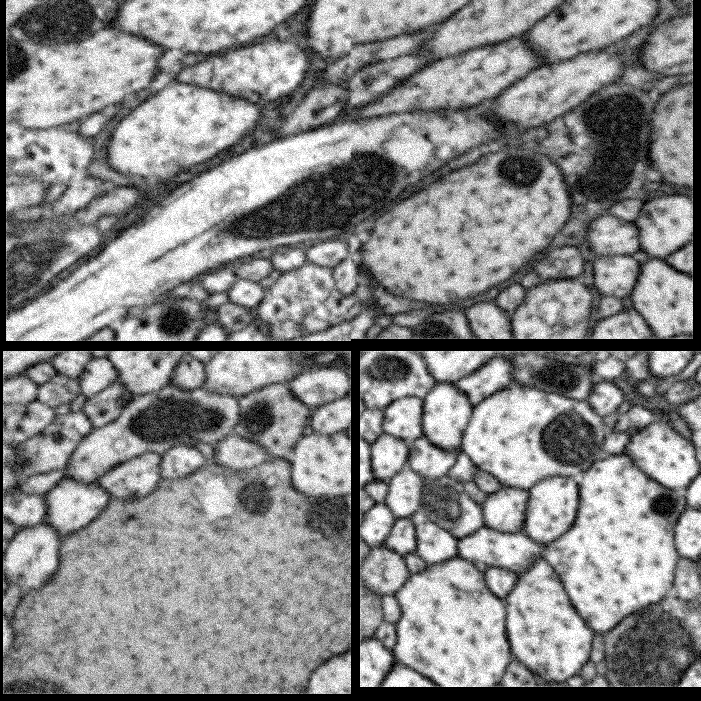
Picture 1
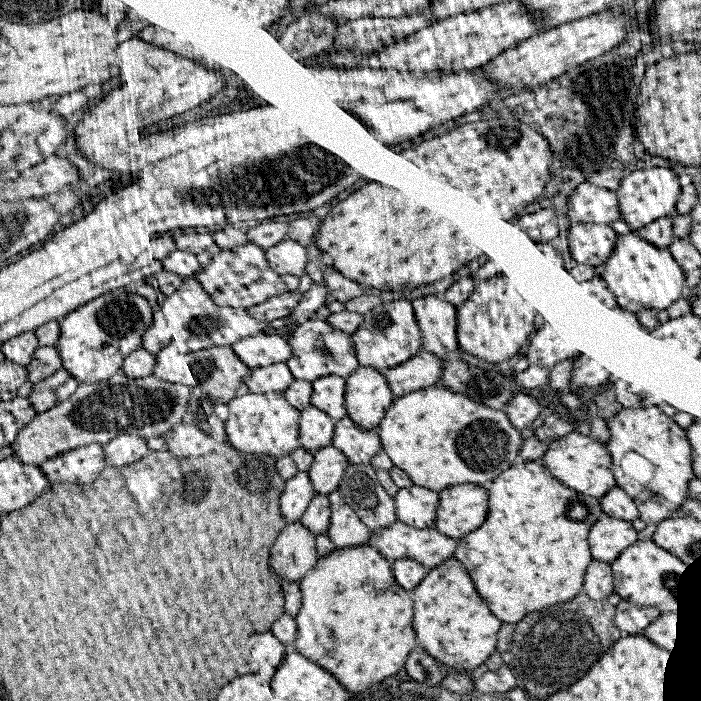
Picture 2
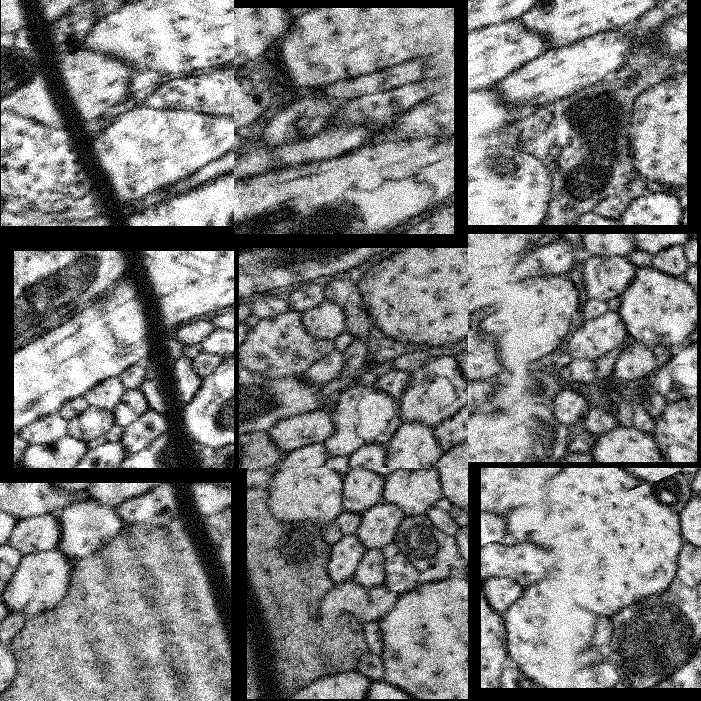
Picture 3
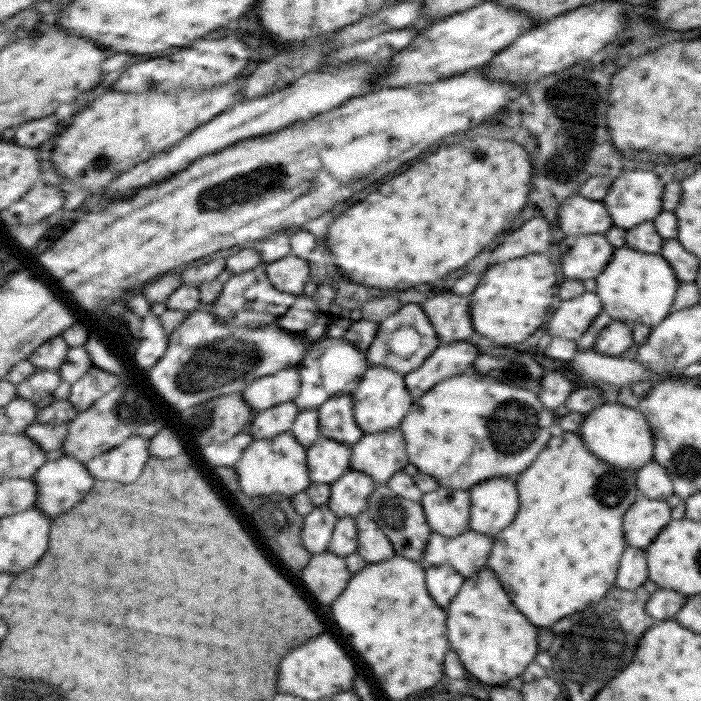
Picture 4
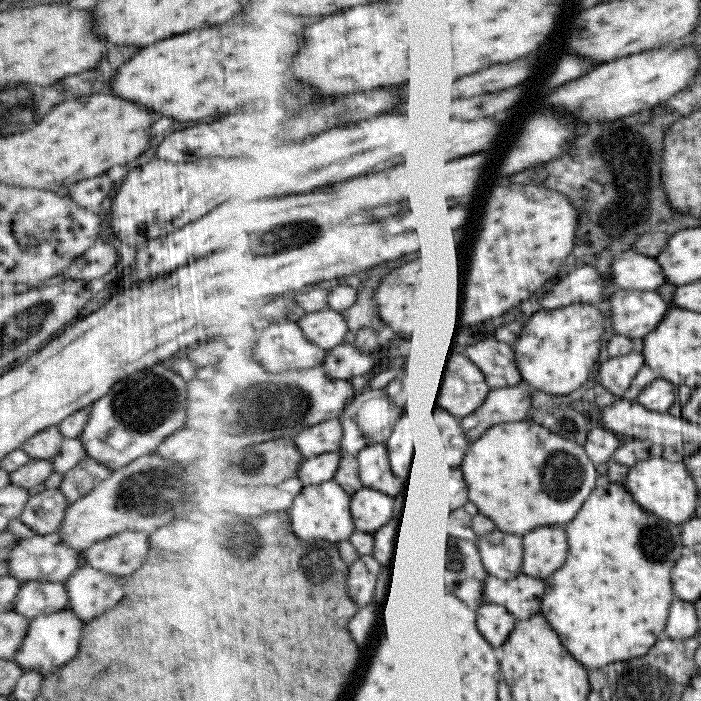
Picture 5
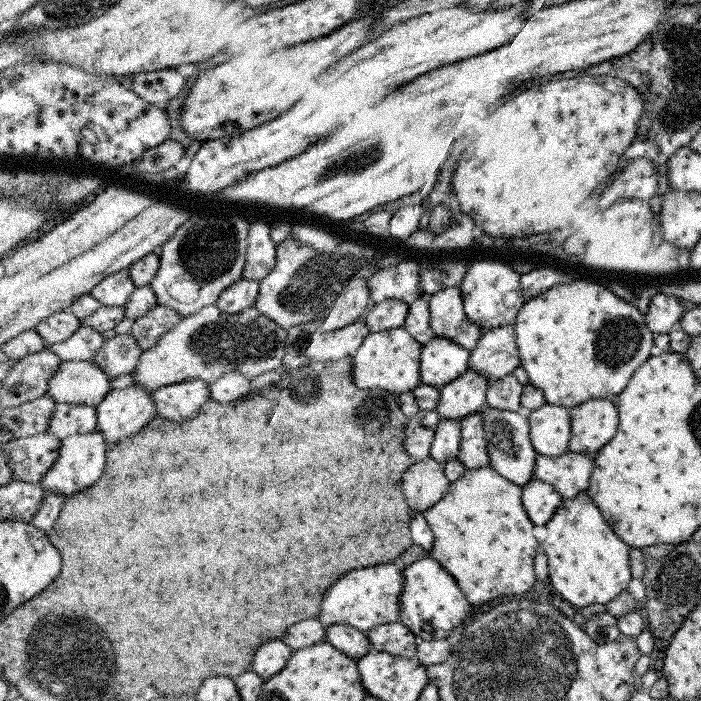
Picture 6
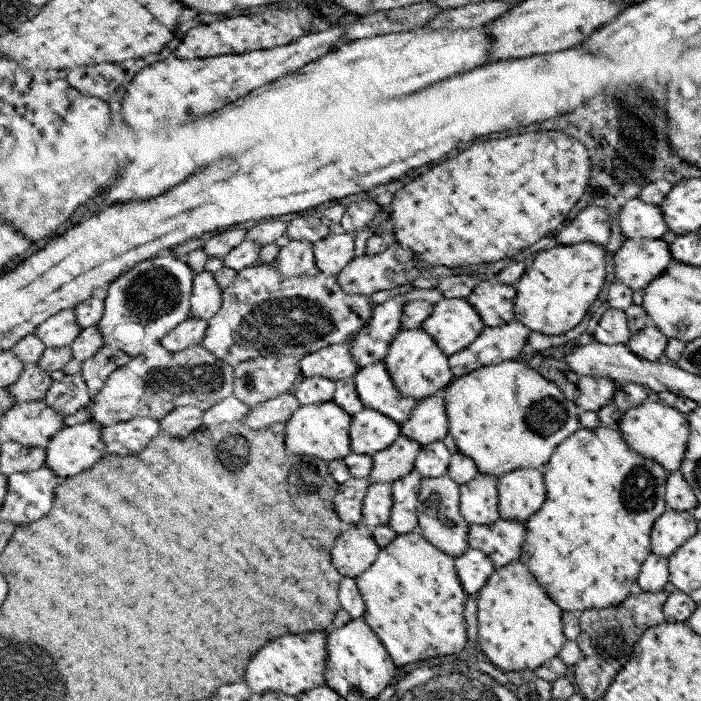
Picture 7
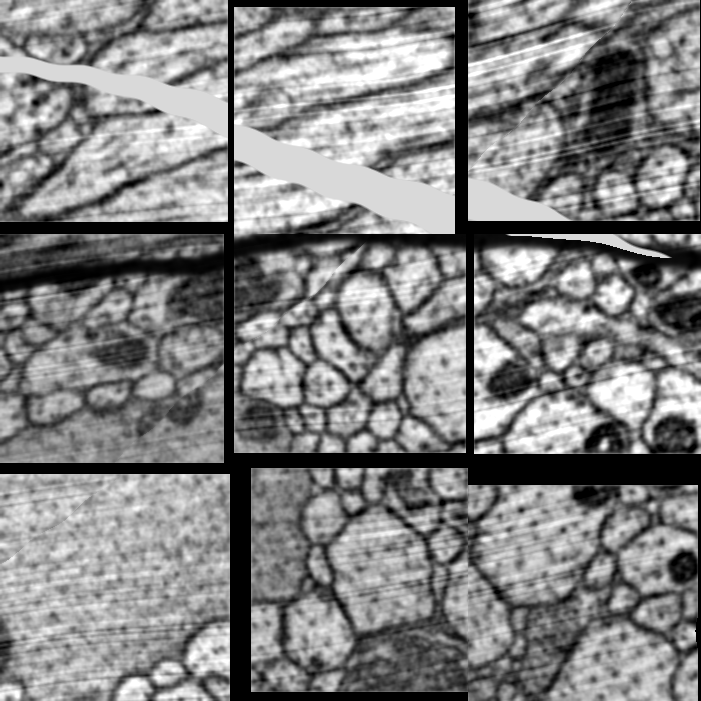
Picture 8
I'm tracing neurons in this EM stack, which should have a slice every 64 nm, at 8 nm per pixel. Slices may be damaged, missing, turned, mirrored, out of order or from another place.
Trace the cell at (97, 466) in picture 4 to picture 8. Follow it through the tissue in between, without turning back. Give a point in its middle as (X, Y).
(48, 410)

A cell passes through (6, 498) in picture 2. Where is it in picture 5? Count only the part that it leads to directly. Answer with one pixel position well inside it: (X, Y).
(94, 590)

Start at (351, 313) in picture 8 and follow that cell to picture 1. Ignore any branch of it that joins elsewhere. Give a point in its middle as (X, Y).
(448, 412)

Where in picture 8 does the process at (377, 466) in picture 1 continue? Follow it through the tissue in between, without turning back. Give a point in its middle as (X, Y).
(326, 386)

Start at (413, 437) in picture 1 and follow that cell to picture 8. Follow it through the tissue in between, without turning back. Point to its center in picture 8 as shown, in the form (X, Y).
(334, 342)

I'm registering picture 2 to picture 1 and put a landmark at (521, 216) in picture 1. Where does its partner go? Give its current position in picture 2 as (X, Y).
(494, 184)

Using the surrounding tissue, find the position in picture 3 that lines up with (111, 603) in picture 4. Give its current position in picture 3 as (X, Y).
(132, 643)

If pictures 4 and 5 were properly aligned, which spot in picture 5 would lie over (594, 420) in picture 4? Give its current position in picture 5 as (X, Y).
(636, 474)

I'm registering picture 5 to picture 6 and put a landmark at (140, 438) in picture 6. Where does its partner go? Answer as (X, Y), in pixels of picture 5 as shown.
(119, 608)

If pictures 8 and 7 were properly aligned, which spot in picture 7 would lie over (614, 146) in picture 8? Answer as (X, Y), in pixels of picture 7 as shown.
(643, 178)

